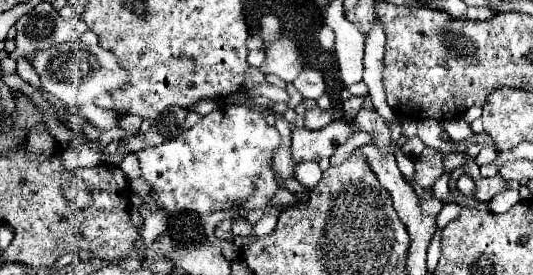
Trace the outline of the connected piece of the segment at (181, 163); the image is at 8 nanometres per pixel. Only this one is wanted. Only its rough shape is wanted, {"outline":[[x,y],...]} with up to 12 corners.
{"outline":[[245,105],[135,153],[157,207],[253,197],[281,137]]}

